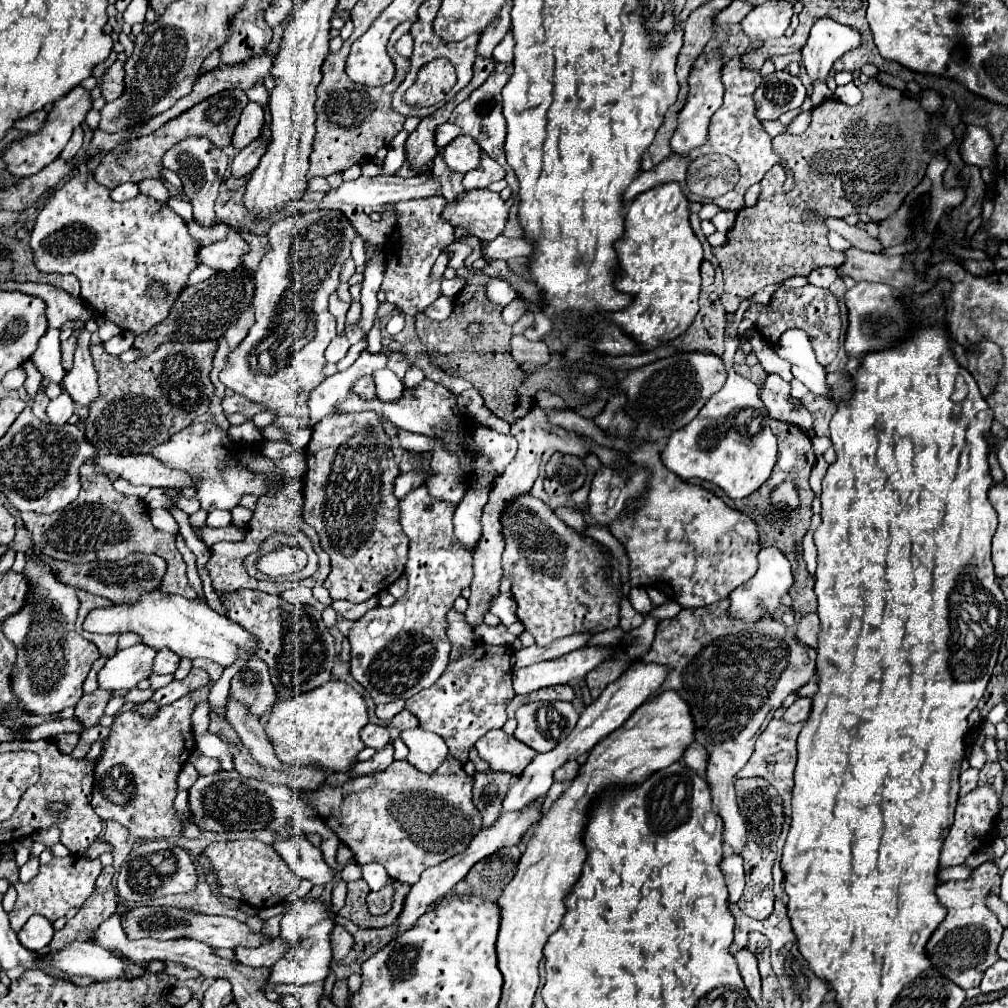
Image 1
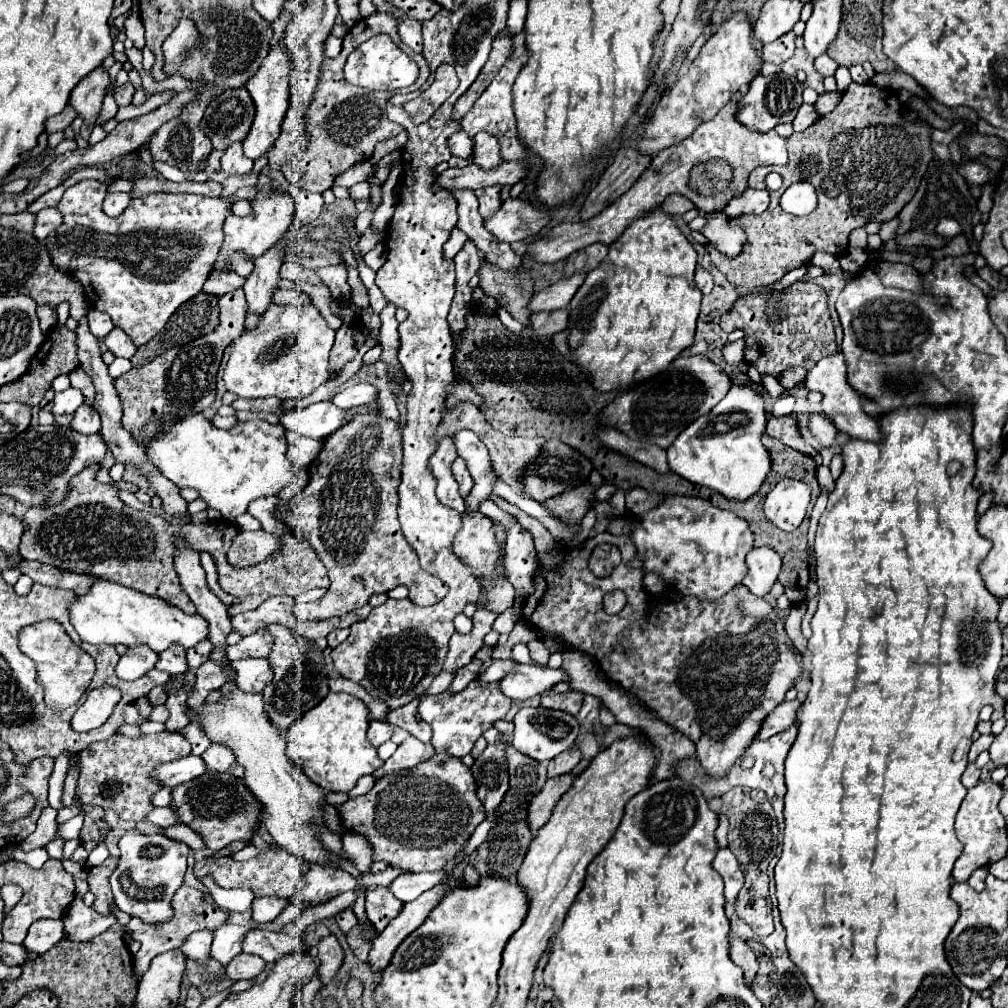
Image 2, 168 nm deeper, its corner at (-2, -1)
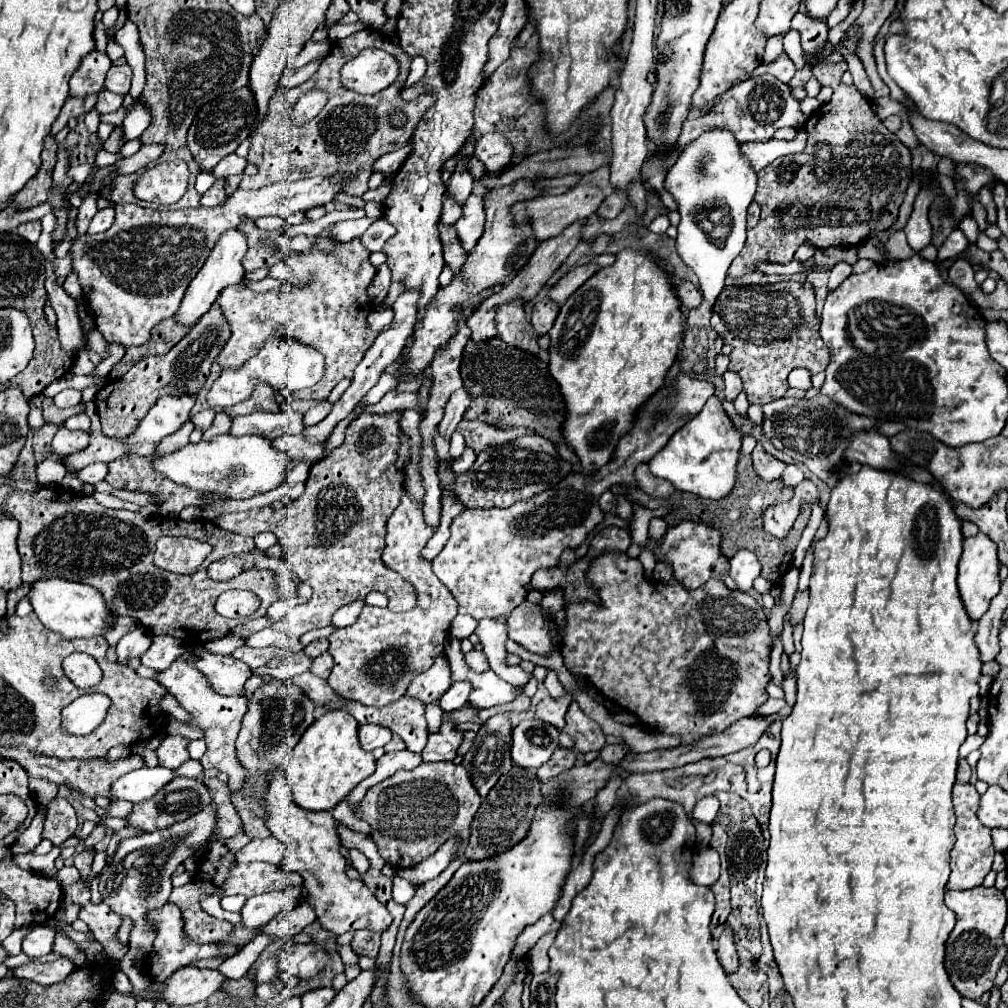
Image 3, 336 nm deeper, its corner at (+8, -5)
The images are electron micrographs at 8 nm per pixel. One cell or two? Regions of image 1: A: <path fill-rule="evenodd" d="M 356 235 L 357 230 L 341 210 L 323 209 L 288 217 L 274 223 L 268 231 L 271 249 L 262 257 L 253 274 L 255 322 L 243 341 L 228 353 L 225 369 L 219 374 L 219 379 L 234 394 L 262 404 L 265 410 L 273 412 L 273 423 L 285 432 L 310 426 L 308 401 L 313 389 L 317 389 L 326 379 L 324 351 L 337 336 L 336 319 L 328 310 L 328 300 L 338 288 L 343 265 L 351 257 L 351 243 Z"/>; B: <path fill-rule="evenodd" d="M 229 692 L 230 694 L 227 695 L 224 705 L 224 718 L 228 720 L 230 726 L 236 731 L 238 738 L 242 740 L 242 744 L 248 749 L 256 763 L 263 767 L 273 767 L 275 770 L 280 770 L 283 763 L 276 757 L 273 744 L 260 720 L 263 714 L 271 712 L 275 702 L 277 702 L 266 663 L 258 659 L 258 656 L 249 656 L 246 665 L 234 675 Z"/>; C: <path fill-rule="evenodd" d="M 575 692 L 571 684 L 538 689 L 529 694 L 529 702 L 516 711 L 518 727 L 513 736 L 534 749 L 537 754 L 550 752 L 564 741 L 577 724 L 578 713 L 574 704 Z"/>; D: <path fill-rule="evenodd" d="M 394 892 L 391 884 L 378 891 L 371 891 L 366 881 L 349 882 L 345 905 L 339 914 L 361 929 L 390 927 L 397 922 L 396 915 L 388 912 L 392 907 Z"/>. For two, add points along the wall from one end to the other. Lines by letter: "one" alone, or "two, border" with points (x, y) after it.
A: one
B: two, border (230, 694), (245, 706), (259, 719)
C: two, border (529, 702), (564, 700), (573, 703)
D: two, border (370, 890), (365, 896), (367, 910), (375, 915), (388, 912)

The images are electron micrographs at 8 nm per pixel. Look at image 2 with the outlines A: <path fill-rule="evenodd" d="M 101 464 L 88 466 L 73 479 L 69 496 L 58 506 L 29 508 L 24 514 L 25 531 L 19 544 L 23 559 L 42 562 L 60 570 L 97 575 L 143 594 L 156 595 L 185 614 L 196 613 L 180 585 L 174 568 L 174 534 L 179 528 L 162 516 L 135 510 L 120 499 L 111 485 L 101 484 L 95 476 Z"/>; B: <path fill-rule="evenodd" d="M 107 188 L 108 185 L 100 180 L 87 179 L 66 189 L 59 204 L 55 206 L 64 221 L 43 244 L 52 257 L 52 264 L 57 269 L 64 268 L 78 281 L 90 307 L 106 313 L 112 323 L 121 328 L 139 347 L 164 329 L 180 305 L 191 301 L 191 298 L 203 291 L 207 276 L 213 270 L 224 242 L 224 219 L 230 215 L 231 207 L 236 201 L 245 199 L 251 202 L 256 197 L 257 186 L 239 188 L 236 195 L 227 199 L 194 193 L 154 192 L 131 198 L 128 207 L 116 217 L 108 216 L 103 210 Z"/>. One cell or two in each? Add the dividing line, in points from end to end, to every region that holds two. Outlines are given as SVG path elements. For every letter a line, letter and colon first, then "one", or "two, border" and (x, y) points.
A: one
B: one

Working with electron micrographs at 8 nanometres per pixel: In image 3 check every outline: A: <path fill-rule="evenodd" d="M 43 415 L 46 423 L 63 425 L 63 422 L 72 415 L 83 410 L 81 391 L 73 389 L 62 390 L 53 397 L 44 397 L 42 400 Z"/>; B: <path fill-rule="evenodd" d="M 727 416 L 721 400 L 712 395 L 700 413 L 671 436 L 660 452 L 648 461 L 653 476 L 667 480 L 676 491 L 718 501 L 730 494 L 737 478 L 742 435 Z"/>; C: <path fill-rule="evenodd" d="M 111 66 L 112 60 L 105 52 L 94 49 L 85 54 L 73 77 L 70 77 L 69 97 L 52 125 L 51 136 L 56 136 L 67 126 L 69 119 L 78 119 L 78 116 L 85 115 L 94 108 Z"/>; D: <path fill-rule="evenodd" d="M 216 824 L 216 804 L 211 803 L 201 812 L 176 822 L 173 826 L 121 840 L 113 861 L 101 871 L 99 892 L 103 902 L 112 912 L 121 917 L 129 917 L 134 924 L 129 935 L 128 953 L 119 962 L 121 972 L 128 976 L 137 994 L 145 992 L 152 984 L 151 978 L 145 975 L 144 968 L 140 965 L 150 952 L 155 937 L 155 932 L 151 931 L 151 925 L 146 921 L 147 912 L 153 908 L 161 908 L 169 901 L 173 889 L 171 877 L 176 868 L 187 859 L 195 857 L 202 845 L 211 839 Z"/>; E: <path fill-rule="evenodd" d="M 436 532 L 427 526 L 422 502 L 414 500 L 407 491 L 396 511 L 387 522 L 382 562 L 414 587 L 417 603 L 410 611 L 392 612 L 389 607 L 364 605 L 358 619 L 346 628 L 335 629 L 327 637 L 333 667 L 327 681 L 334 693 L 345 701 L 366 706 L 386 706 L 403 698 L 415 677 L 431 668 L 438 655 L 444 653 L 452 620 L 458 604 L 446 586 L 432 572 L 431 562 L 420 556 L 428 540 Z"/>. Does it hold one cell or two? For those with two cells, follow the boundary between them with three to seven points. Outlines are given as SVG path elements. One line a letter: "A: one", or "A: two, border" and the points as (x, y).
A: two, border (53, 397), (53, 403), (60, 408), (81, 404)
B: one
C: two, border (98, 93), (90, 93), (83, 97), (69, 96)
D: one
E: one

